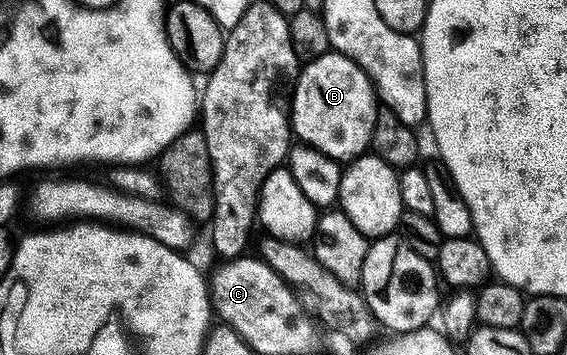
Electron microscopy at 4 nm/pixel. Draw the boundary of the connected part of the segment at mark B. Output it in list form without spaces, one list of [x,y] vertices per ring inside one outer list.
[[[331,50],[301,65],[290,101],[290,126],[301,143],[319,148],[333,160],[349,162],[370,148],[379,107],[378,93],[368,74],[352,58]]]

